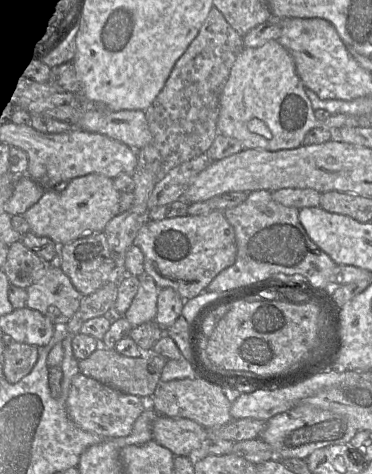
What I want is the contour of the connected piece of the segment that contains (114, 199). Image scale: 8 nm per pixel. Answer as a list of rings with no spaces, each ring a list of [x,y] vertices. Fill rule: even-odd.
[[[88,174],[74,178],[57,189],[45,190],[39,201],[22,216],[32,233],[48,237],[62,246],[92,233],[103,232],[107,223],[120,213],[120,196],[113,179],[101,174]]]

